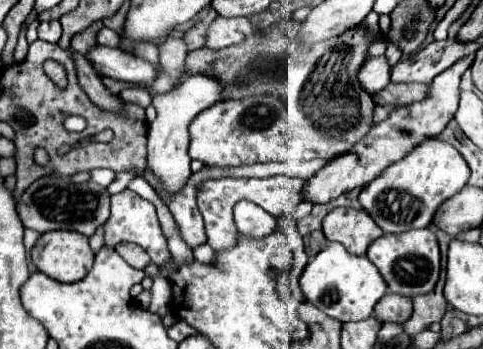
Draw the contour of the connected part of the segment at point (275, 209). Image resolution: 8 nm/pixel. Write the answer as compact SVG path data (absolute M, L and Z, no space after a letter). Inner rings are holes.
M270 176L270 178L216 178L204 181L197 192L197 204L204 224L206 224L206 236L208 244L214 250L228 250L236 246L236 226L232 220L232 208L242 198L258 198L260 208L264 208L274 218L288 216L300 202L302 202L302 188L306 180L292 178L292 176ZM213 181L213 184L203 184ZM205 185L205 186L203 186Z

